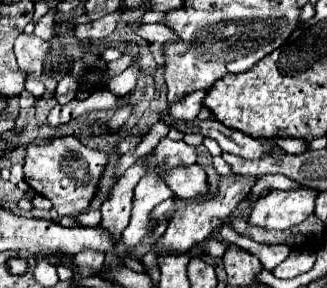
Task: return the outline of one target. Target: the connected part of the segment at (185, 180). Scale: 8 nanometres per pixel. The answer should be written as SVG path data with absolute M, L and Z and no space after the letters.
M192 164L190 168L174 168L174 172L166 172L166 184L178 198L208 196L208 180L200 164Z

